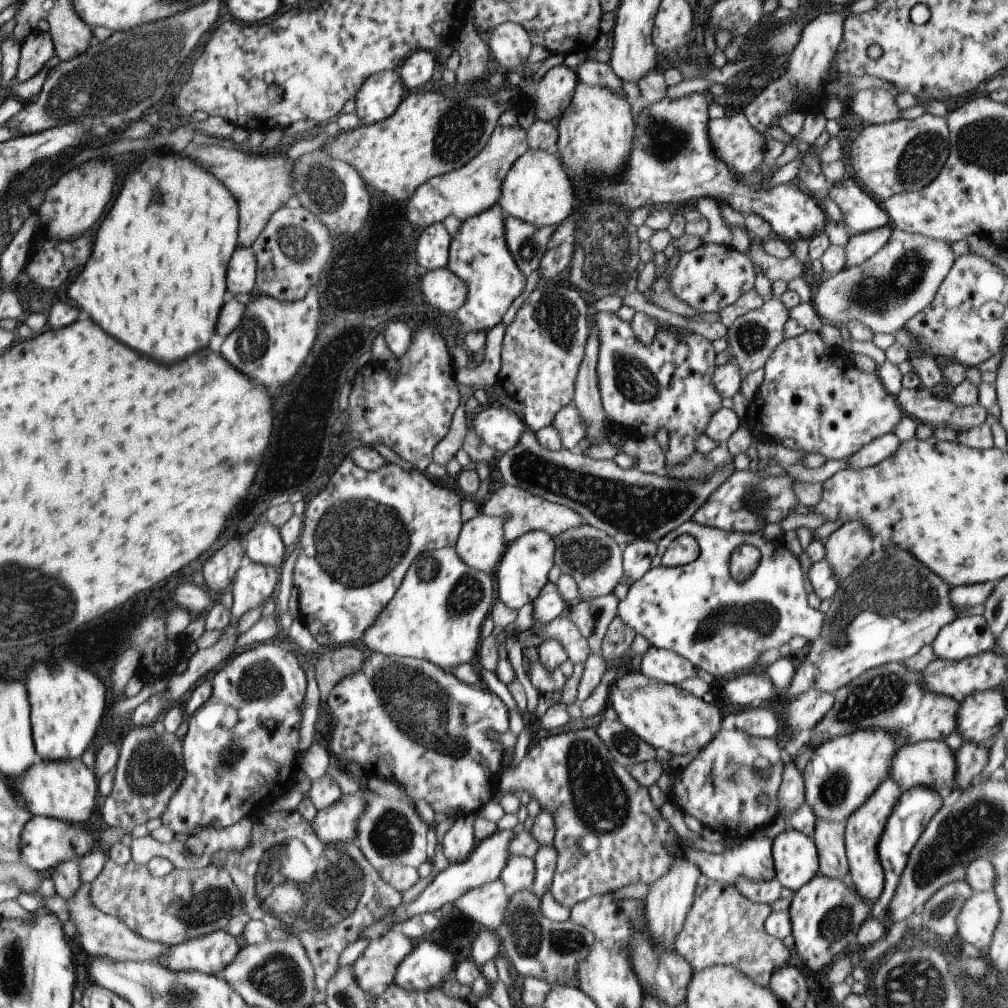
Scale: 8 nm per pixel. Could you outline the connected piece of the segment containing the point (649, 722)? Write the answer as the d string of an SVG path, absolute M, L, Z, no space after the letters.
M630 672L609 686L607 707L614 709L618 721L646 744L654 749L662 748L673 756L698 753L721 730L723 720L714 704L707 704L678 685L647 678L640 672Z

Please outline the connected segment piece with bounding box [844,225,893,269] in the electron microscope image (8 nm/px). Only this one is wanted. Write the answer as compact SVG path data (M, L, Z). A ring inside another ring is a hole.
M887 225L871 232L852 236L844 246L846 258L844 269L856 267L874 256L888 243L892 232L893 227Z

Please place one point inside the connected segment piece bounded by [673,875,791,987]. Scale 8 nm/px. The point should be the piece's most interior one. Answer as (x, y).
(723, 927)

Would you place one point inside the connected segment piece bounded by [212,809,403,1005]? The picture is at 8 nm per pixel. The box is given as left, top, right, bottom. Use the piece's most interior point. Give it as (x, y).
(325, 894)

